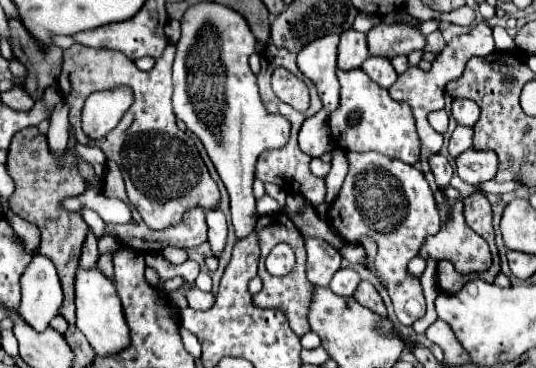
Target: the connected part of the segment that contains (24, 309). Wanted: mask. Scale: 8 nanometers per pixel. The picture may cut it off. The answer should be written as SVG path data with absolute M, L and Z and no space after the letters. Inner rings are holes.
M36 253L20 277L22 301L18 311L38 331L44 331L62 305L62 287L56 267L44 255Z

